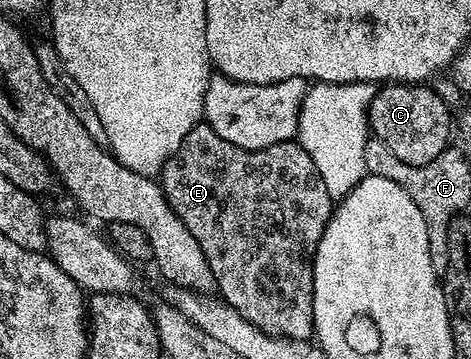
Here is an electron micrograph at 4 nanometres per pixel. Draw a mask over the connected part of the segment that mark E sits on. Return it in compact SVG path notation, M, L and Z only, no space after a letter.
M199 124L192 128L192 132L188 132L188 136L184 136L180 148L176 148L176 152L164 164L160 175L160 185L166 194L168 204L176 212L176 216L180 216L180 220L184 220L184 228L188 228L188 232L192 232L192 236L196 236L196 244L200 244L204 256L208 260L208 268L212 268L214 284L222 301L227 302L232 308L236 308L236 312L240 312L240 316L244 316L246 320L256 324L266 334L274 334L278 338L291 338L301 342L315 337L314 257L316 248L324 236L324 228L330 222L332 200L328 196L328 188L324 188L324 180L320 176L316 164L312 164L312 156L308 156L308 152L304 152L304 148L299 146L297 141L281 142L272 148L263 150L245 150L228 144L228 140L220 140L220 136L216 136L216 132L212 132L210 126Z

